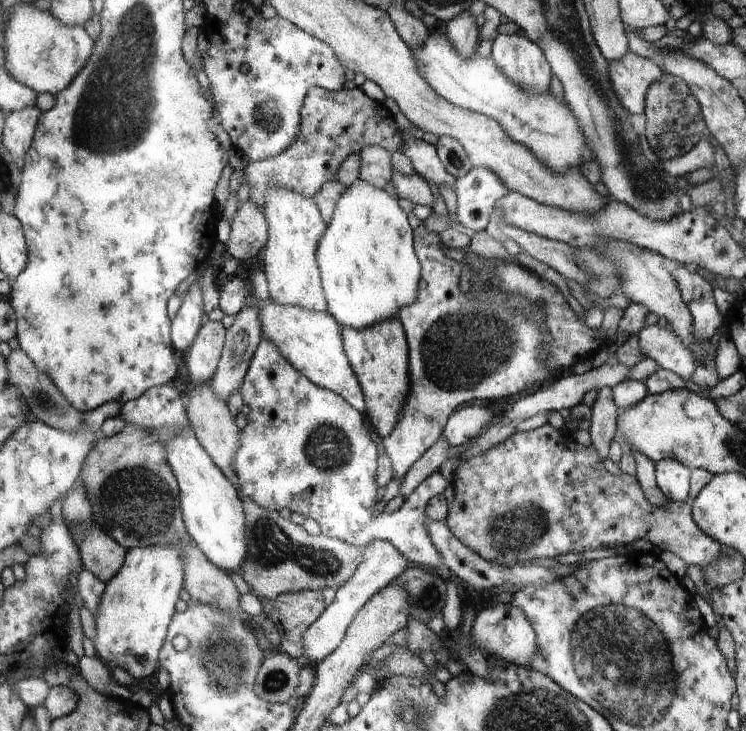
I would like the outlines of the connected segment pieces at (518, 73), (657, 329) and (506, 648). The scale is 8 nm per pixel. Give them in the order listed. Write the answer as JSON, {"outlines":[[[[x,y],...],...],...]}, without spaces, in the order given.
{"outlines":[[[[499,34],[494,39],[491,57],[523,89],[531,93],[550,93],[552,67],[541,47],[526,36]]],[[[651,319],[637,336],[643,354],[659,367],[680,375],[686,382],[696,368],[692,351],[667,323]]],[[[496,603],[483,608],[477,614],[471,627],[472,642],[476,643],[484,652],[490,652],[506,662],[512,662],[522,667],[532,662],[538,653],[535,632],[526,615],[512,603]]]]}

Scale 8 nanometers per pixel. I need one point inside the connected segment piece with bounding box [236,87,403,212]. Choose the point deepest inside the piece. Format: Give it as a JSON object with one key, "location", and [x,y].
{"location":[334,124]}

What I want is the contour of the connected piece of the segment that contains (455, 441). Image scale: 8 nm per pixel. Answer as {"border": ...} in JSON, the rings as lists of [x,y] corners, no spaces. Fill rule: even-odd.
{"border":[[[469,403],[450,416],[443,436],[449,446],[460,446],[476,436],[486,424],[494,419],[494,413],[483,406]]]}

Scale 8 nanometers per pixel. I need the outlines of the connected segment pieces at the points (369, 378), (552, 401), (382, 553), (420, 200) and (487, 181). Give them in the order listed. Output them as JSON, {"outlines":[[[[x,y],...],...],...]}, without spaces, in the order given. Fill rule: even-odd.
{"outlines":[[[[394,318],[366,329],[345,327],[342,336],[345,353],[361,383],[368,420],[382,438],[388,437],[409,393],[408,345],[404,327]]],[[[617,363],[613,366],[602,365],[597,369],[590,369],[588,372],[572,375],[572,374],[563,374],[560,375],[557,379],[550,381],[546,385],[543,385],[538,392],[534,394],[528,394],[527,396],[522,396],[520,400],[512,404],[512,408],[507,410],[503,414],[498,414],[500,418],[498,424],[490,426],[484,434],[482,434],[478,440],[470,447],[467,451],[461,453],[457,458],[446,459],[440,466],[439,471],[444,475],[444,478],[448,482],[452,482],[453,474],[455,470],[459,467],[459,464],[468,457],[476,456],[477,454],[483,453],[487,448],[491,446],[503,443],[508,437],[512,436],[512,433],[516,431],[516,426],[520,424],[523,420],[534,416],[535,414],[546,414],[549,410],[562,410],[562,408],[572,409],[579,403],[582,403],[582,397],[586,392],[590,390],[599,390],[602,387],[610,387],[611,389],[617,384],[620,384],[622,381],[625,381],[629,378],[628,373],[632,370],[633,367],[627,367],[623,364]]],[[[372,541],[361,550],[364,551],[364,557],[361,564],[357,566],[356,572],[344,585],[335,590],[336,595],[333,602],[306,629],[303,638],[304,654],[312,665],[324,660],[338,648],[355,614],[375,592],[396,581],[403,571],[413,566],[412,562],[401,555],[399,550],[396,550],[396,547],[388,541]]],[[[394,170],[391,180],[400,198],[406,198],[415,205],[433,206],[434,196],[430,186],[419,174],[403,174]]],[[[472,167],[463,177],[455,180],[457,210],[454,220],[462,226],[480,232],[485,230],[492,210],[510,187],[492,169]]]]}

